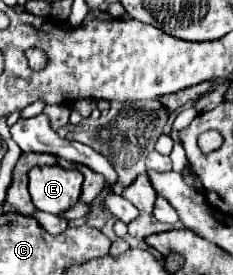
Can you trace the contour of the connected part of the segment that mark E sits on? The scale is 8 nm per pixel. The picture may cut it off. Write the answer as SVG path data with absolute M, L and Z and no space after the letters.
M45 165L45 167L33 167L29 171L29 193L31 193L33 205L37 209L53 213L53 215L67 211L69 207L73 207L79 201L81 183L83 183L83 175L77 169L63 169L59 165Z

